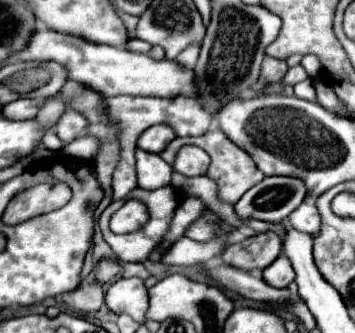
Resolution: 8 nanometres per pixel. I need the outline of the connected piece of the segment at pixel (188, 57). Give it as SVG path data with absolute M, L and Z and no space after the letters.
M190 45L186 51L180 53L180 57L176 57L176 63L178 63L178 65L184 65L184 69L194 67L194 63L196 63L196 59L198 59L198 51L200 51L198 45Z

